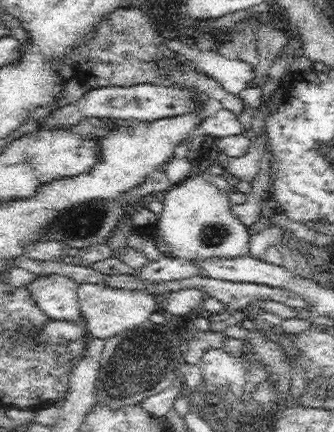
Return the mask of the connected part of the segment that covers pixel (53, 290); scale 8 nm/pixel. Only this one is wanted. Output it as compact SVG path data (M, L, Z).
M62 274L38 276L23 286L28 297L46 317L51 319L73 319L80 316L79 284Z

